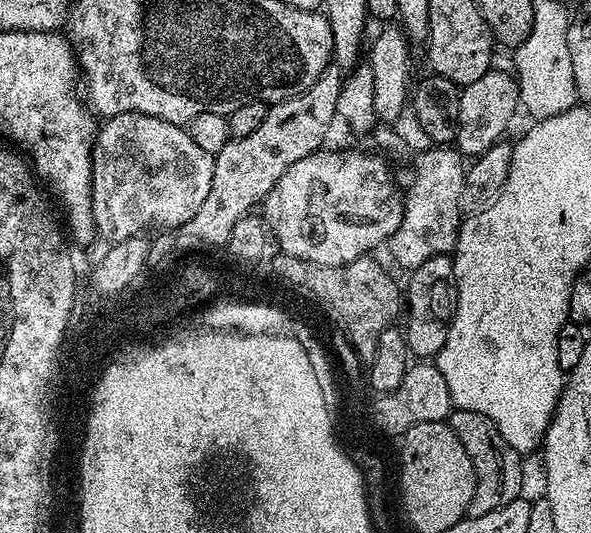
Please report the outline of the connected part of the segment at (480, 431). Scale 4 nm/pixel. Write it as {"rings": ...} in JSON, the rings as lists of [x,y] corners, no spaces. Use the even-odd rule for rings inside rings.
{"rings":[[[454,408],[448,417],[450,429],[460,438],[464,450],[468,450],[468,458],[472,458],[472,466],[476,474],[476,490],[470,503],[469,515],[479,516],[492,510],[500,510],[500,506],[508,506],[508,502],[519,499],[522,492],[522,460],[523,457],[498,433],[498,428],[484,414],[476,414],[472,410]]]}

